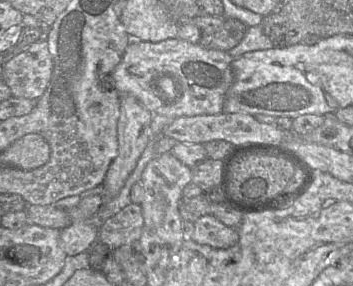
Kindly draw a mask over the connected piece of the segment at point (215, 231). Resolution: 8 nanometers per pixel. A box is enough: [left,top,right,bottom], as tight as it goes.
[190,214,238,249]

